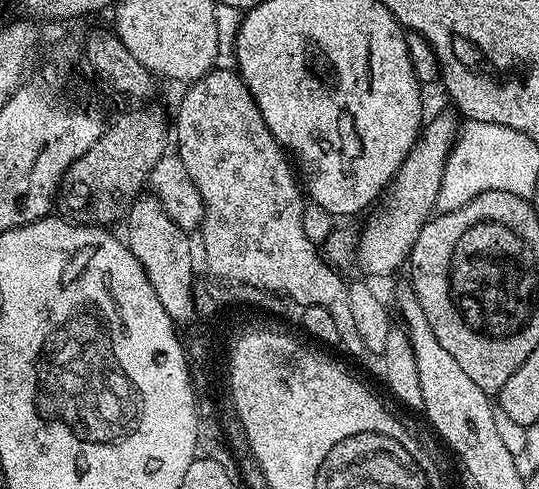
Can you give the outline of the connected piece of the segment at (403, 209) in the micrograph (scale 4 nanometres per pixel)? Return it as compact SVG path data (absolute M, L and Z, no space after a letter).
M452 111L449 112L435 117L430 124L428 121L422 127L421 135L417 137L391 185L385 208L379 209L366 222L365 229L359 232L355 260L358 265L361 263L363 271L373 276L389 276L400 264L402 267L415 246L415 238L419 238L419 230L423 230L431 213L437 208L439 182L443 182L445 163L453 151L459 131L458 117Z

